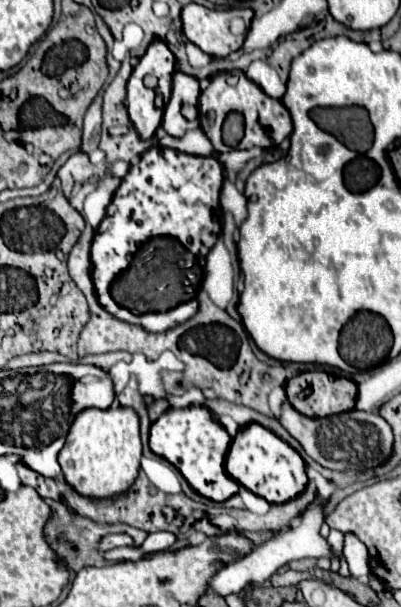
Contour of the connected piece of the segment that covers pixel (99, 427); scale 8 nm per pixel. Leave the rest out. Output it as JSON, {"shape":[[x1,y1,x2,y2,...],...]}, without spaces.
{"shape":[[114,403,108,409,84,409,74,417,66,443,58,455,58,463,66,483,78,493,86,497,114,497,124,495,138,477,140,457,140,417,134,409]]}

